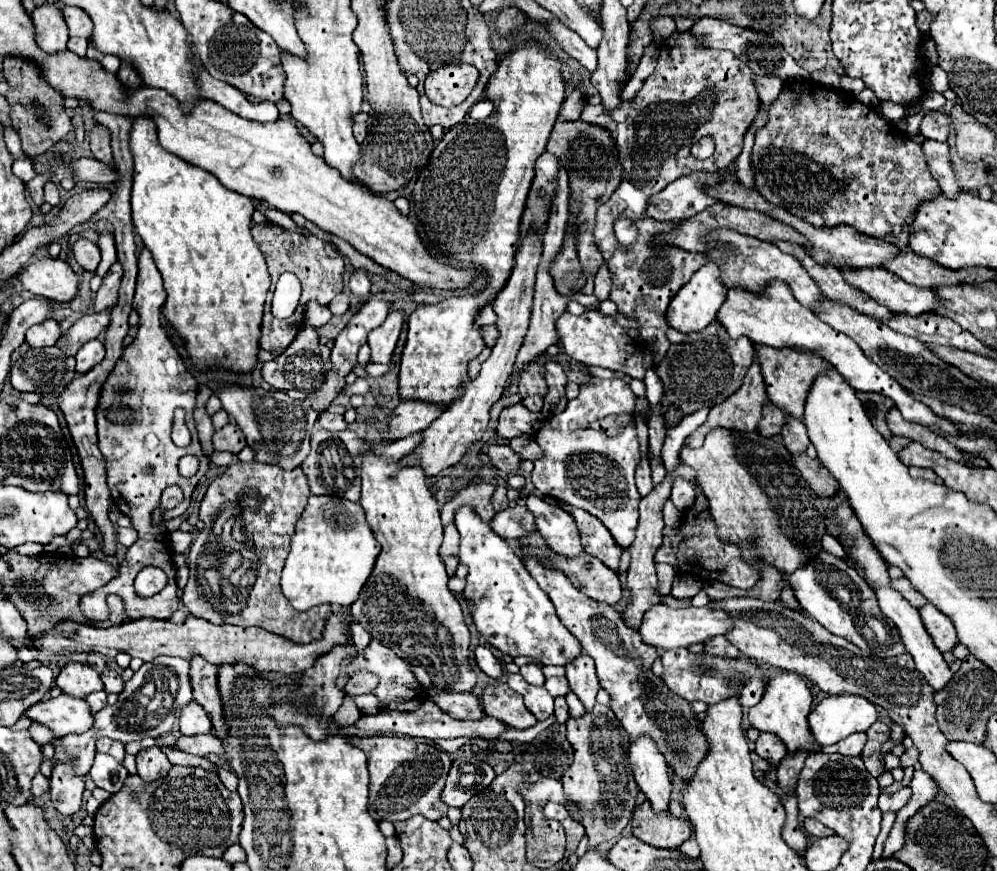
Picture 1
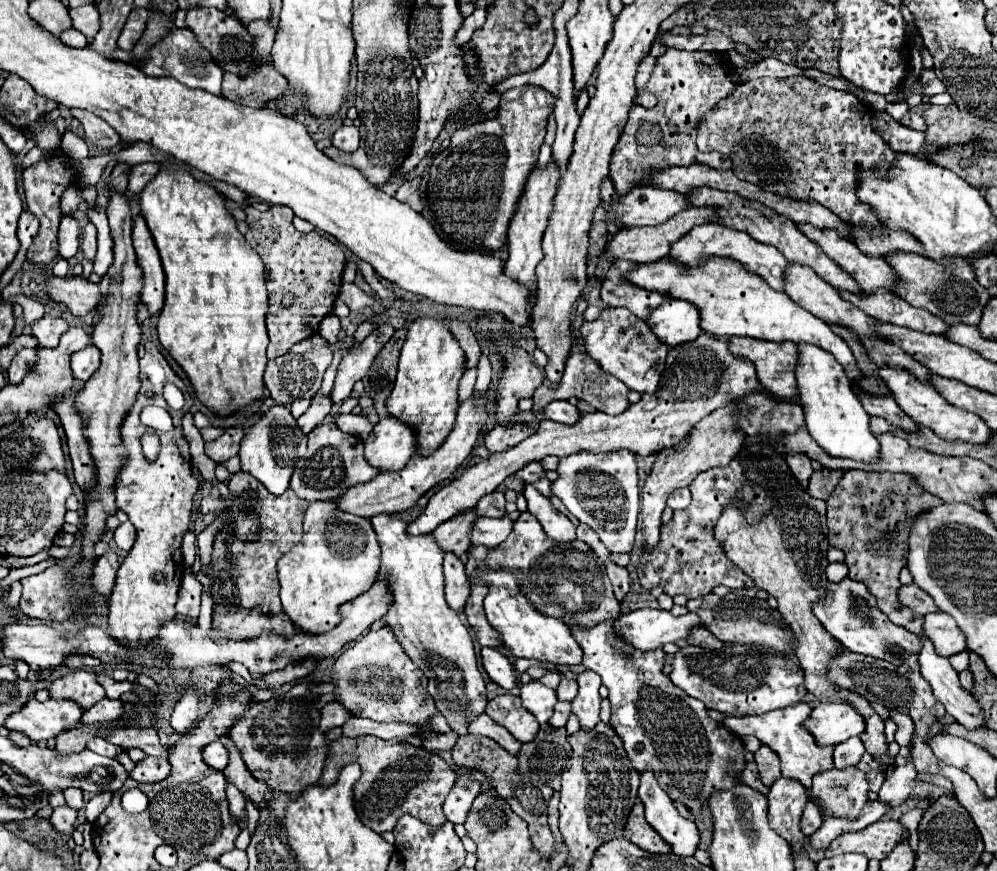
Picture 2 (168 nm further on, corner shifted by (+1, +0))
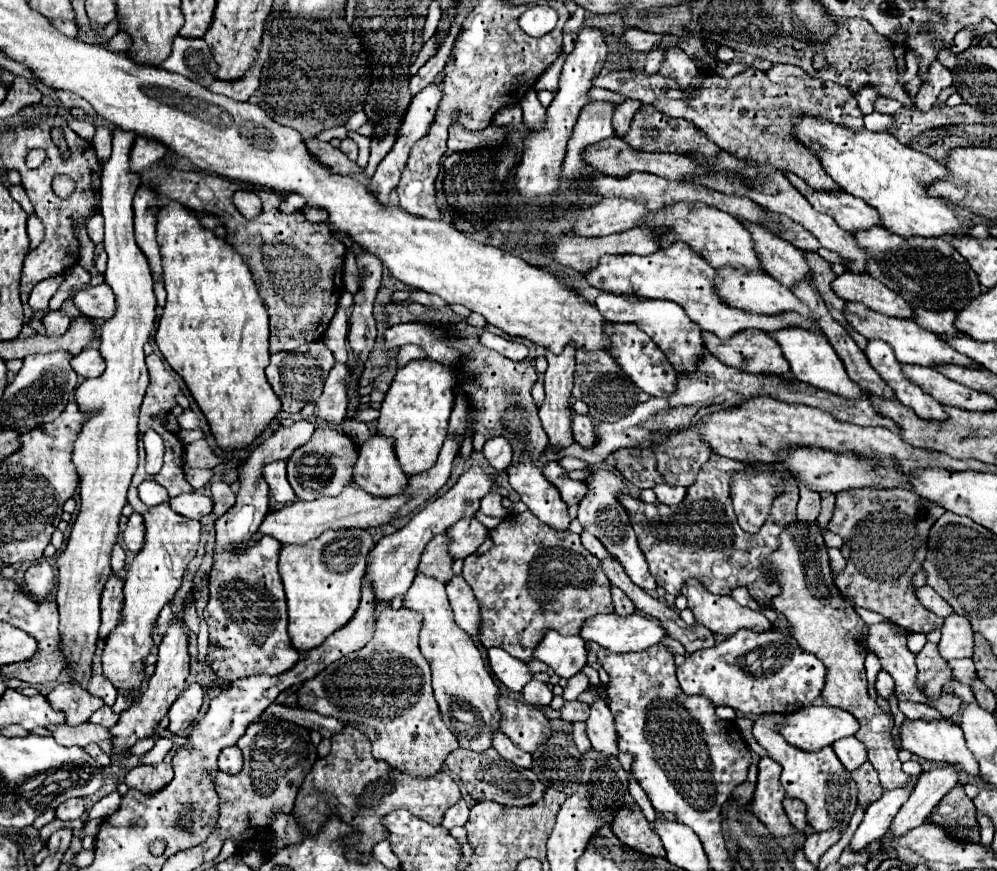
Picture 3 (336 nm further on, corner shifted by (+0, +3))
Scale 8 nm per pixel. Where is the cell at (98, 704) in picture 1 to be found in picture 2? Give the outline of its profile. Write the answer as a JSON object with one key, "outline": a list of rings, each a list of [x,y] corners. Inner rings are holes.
{"outline":[[[103,697],[99,703],[95,703],[95,707],[89,707],[85,713],[83,713],[83,723],[99,723],[99,721],[111,721],[111,719],[117,719],[121,715],[121,709],[123,709],[123,703],[117,699],[107,699]]]}

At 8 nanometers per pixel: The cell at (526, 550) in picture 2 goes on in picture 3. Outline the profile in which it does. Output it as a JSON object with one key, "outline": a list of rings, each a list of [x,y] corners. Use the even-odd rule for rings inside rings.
{"outline":[[[526,510],[506,516],[490,538],[492,548],[482,556],[470,554],[462,572],[480,604],[480,642],[486,648],[496,646],[530,662],[532,648],[540,644],[544,632],[556,630],[562,636],[574,636],[586,618],[614,612],[610,580],[600,568],[600,560],[582,546],[578,534],[554,530]]]}

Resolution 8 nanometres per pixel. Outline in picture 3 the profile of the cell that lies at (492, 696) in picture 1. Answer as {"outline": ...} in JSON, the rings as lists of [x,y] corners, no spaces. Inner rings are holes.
{"outline":[[[512,696],[500,698],[502,712],[502,732],[524,752],[534,754],[540,744],[544,744],[550,734],[550,722],[544,712]]]}

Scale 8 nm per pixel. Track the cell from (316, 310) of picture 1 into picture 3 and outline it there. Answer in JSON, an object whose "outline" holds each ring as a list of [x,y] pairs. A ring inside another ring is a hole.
{"outline":[[[336,364],[324,384],[324,390],[320,398],[306,408],[302,408],[302,418],[322,418],[330,424],[342,424],[344,414],[346,414],[346,376],[348,376],[348,366]]]}

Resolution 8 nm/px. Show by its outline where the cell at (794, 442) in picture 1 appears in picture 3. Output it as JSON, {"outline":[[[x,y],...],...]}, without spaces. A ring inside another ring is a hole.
{"outline":[[[802,482],[800,488],[800,502],[798,502],[798,522],[802,524],[814,524],[820,514],[820,494],[810,492]]]}

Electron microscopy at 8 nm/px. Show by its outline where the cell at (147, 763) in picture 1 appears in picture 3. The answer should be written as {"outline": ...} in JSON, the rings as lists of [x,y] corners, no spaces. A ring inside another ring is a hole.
{"outline":[[[166,762],[160,764],[140,764],[126,774],[126,786],[138,792],[160,792],[164,784],[172,782],[172,766]]]}

